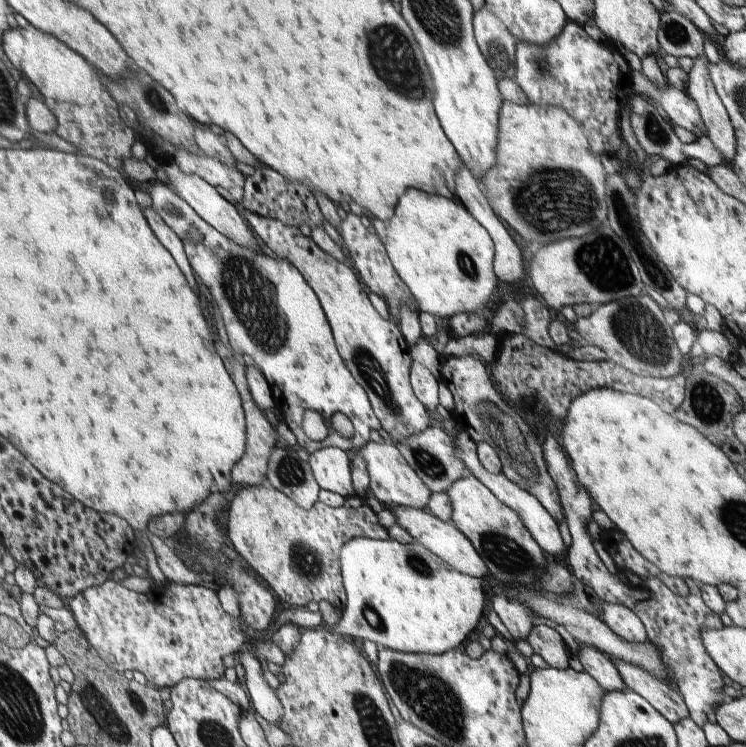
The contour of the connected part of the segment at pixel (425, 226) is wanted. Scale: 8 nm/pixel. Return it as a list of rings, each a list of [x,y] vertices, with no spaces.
[[[410,189],[398,202],[398,212],[387,221],[370,218],[372,228],[382,239],[393,267],[402,282],[411,290],[419,311],[428,312],[436,319],[447,320],[458,313],[483,311],[498,290],[496,246],[492,235],[455,199],[426,191]]]

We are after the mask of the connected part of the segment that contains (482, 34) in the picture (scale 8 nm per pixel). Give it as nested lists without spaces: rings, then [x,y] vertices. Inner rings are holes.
[[[489,8],[478,9],[474,14],[474,34],[484,58],[499,80],[515,78],[516,39],[504,21]]]

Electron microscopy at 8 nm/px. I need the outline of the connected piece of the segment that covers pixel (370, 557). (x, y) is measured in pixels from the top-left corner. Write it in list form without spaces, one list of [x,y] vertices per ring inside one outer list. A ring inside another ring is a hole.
[[[356,537],[349,540],[341,548],[341,575],[344,578],[344,585],[346,591],[346,606],[341,610],[341,621],[333,626],[328,627],[328,631],[336,632],[342,636],[351,637],[352,640],[358,643],[361,640],[372,640],[380,647],[386,647],[392,650],[397,650],[405,653],[430,653],[433,655],[441,655],[448,653],[454,648],[459,648],[460,644],[465,644],[464,640],[468,638],[468,634],[478,626],[482,614],[484,614],[484,590],[482,590],[482,579],[471,577],[470,575],[462,574],[459,570],[446,564],[438,555],[434,555],[432,551],[429,551],[416,541],[410,543],[401,543],[394,539],[378,540]]]

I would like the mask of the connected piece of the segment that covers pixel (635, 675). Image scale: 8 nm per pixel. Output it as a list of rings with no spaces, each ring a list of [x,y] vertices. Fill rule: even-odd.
[[[619,658],[612,660],[622,680],[631,691],[645,698],[672,724],[689,716],[689,710],[676,687],[670,688],[653,674]]]

